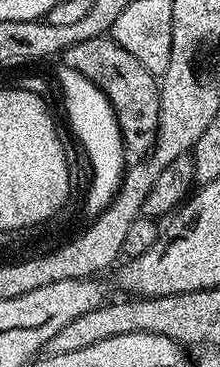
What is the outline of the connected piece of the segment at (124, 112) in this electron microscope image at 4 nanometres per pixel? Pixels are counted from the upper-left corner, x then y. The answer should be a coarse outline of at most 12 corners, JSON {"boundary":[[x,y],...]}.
{"boundary":[[113,37],[63,53],[106,95],[124,150],[148,155],[159,129],[158,76]]}

